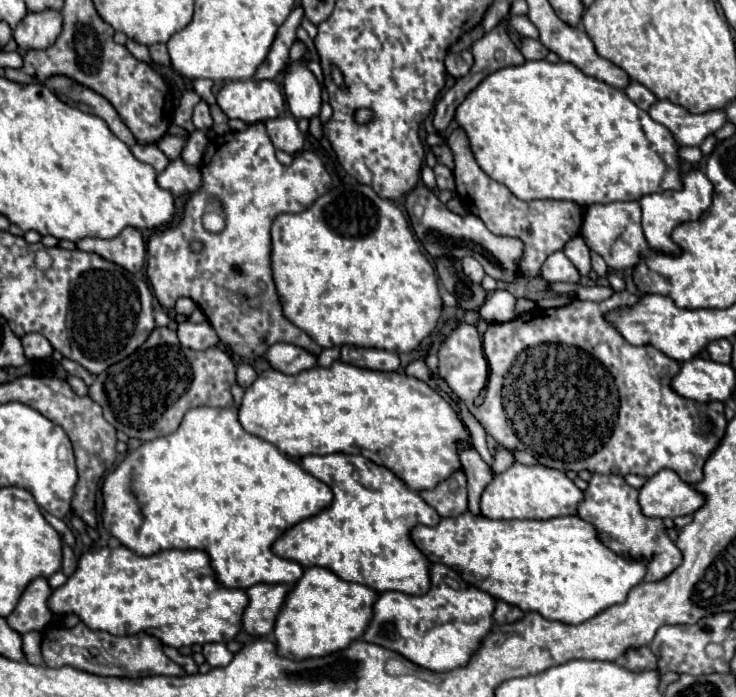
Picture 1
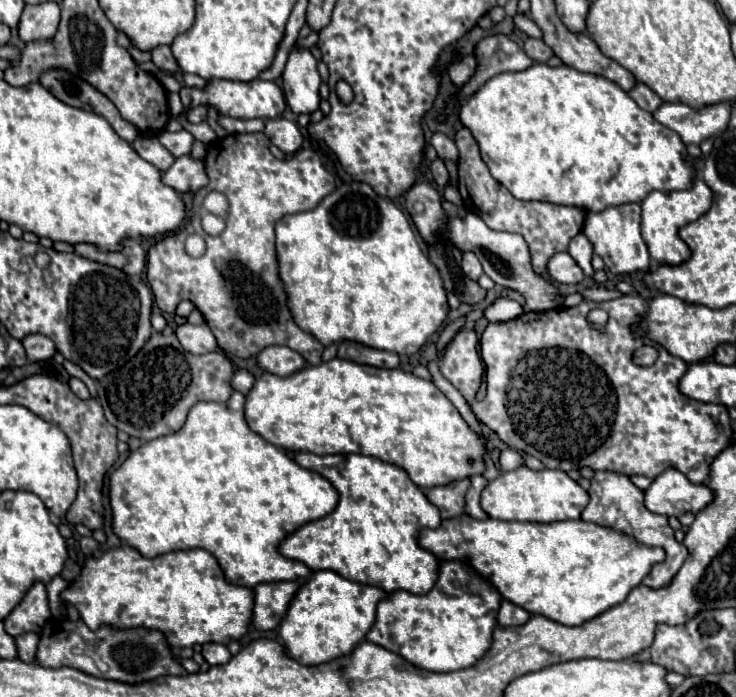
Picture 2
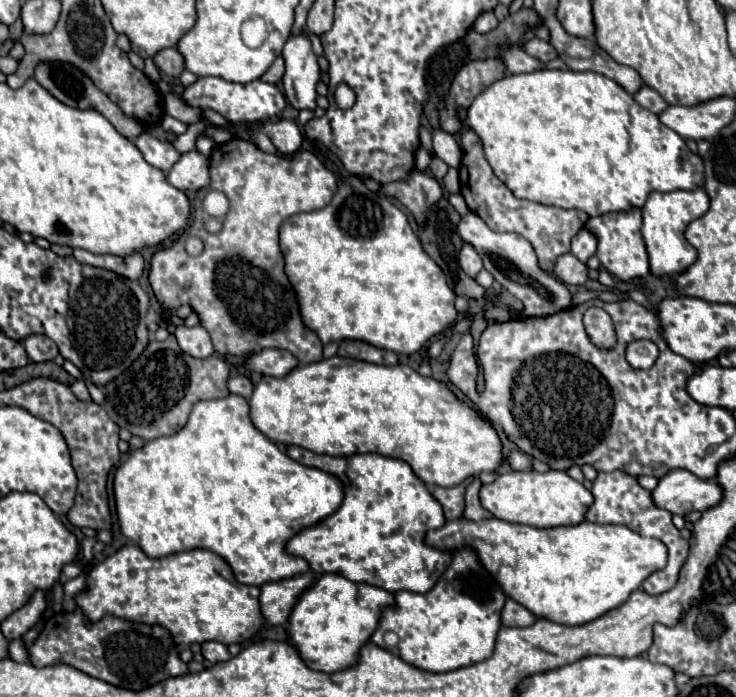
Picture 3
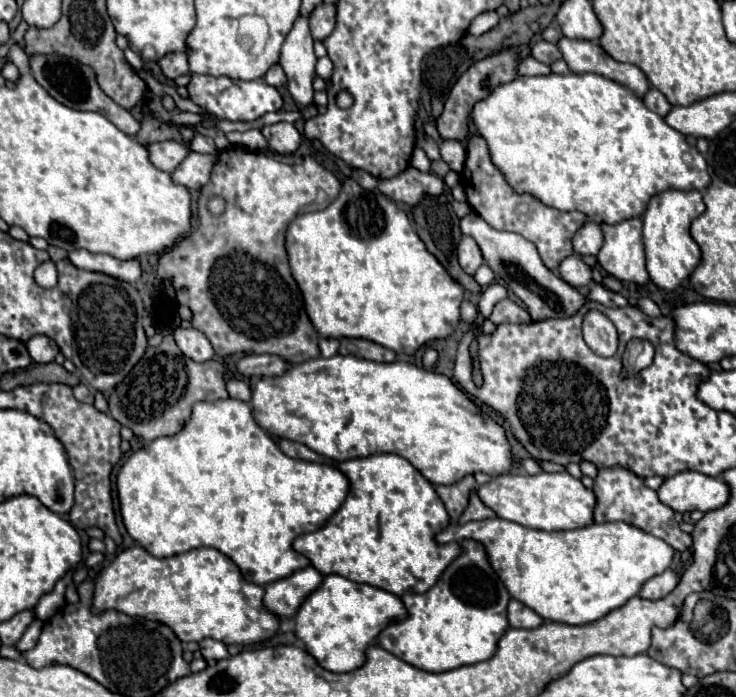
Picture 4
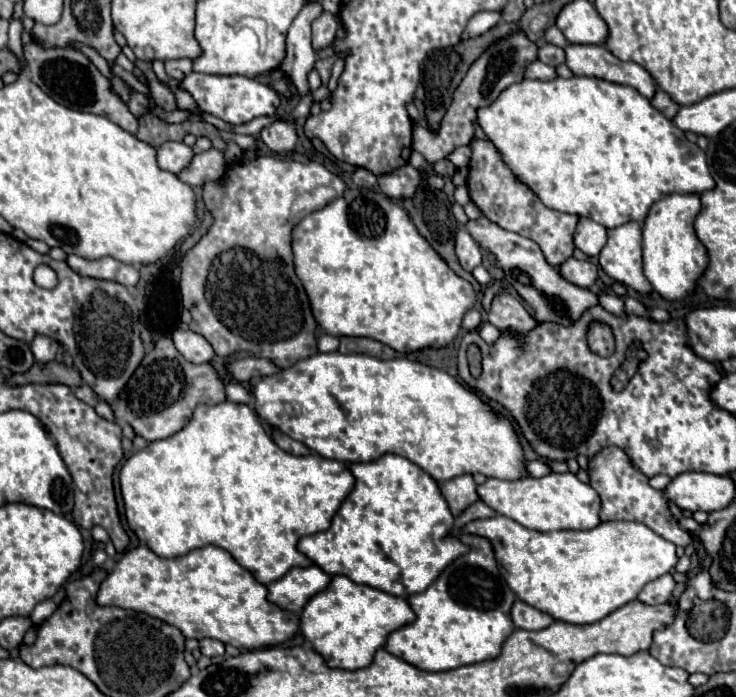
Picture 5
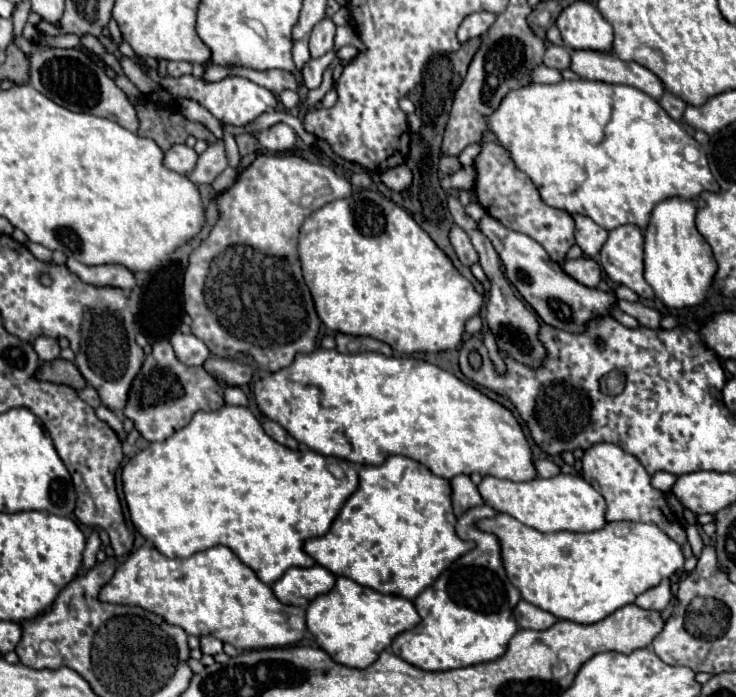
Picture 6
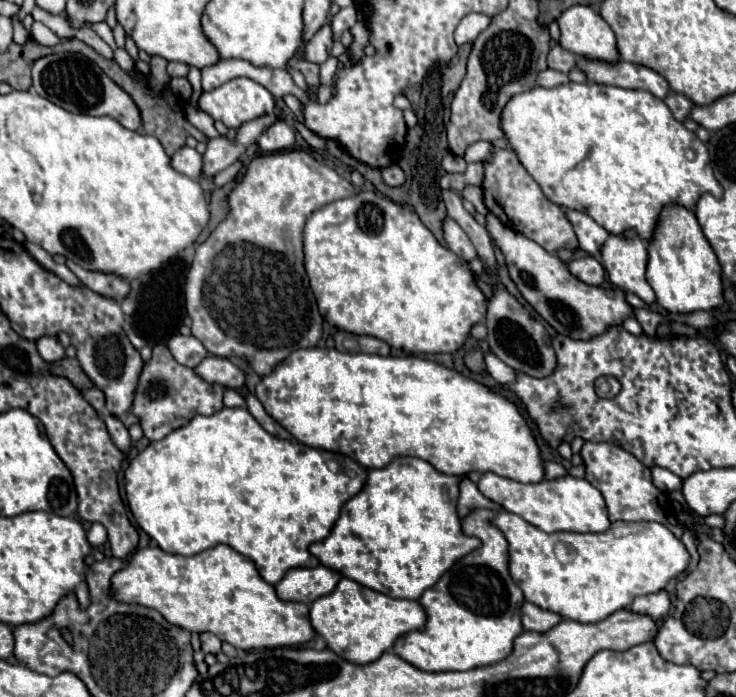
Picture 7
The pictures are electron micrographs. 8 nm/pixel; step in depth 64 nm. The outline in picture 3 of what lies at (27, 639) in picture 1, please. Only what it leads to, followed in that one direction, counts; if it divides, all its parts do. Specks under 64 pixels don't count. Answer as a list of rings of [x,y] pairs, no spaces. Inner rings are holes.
[[[12,640],[8,644],[8,656],[16,662],[28,662],[28,650],[24,648],[22,640]]]

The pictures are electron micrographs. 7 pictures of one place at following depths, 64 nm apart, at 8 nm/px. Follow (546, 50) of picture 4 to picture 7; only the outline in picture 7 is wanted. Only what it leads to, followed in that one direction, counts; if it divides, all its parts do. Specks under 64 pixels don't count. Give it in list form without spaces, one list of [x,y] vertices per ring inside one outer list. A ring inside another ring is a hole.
[[[556,44],[556,46],[552,46],[552,50],[548,54],[548,66],[558,72],[570,72],[576,66],[576,56],[572,52],[564,50],[560,44]]]

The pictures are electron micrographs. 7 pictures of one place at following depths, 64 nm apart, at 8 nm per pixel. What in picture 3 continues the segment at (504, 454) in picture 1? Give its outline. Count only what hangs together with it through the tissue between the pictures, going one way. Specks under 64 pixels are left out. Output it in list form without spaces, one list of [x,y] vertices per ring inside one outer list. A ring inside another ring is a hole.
[[[518,450],[510,452],[508,462],[510,462],[510,466],[512,466],[514,470],[532,470],[532,460],[530,460],[530,456],[524,454],[524,452],[518,452]]]

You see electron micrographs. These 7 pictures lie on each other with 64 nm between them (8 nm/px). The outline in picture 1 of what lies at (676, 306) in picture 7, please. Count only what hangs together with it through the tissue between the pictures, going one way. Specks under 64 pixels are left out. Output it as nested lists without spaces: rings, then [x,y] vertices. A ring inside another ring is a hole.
[[[694,170],[688,172],[684,176],[684,188],[680,192],[656,192],[656,194],[648,194],[640,200],[640,208],[642,208],[642,230],[646,236],[646,242],[650,246],[650,250],[660,252],[660,254],[670,254],[670,256],[678,256],[680,254],[680,246],[672,240],[672,230],[678,224],[690,222],[690,220],[698,220],[702,216],[702,212],[706,212],[712,204],[712,184],[710,180]]]

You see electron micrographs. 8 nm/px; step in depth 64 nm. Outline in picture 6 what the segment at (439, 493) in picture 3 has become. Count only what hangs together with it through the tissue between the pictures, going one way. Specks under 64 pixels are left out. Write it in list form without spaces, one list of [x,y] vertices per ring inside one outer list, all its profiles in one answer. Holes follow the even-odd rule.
[[[456,476],[450,482],[452,482],[452,506],[456,516],[462,516],[468,508],[484,504],[484,498],[480,496],[478,488],[472,484],[468,476]]]

